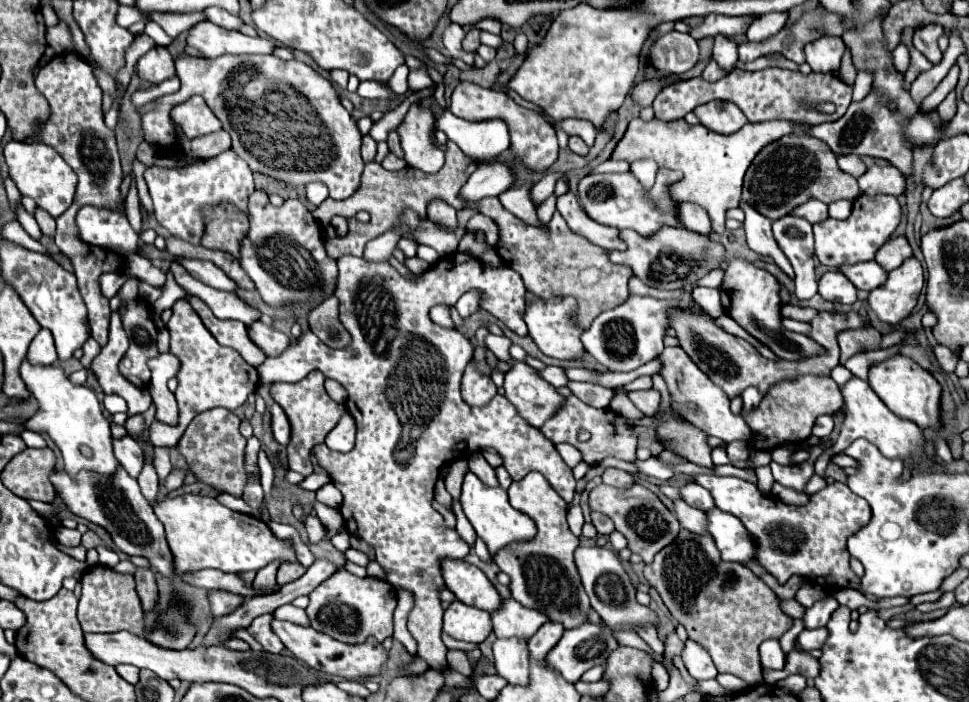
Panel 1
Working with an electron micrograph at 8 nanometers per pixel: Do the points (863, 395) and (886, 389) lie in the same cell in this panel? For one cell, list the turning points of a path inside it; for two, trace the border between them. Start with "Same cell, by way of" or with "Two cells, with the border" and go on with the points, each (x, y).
Two cells, with the border (867, 380), (872, 390), (876, 392), (880, 400), (884, 401), (884, 404), (887, 404), (887, 407), (892, 412), (895, 412), (900, 418), (911, 421)

